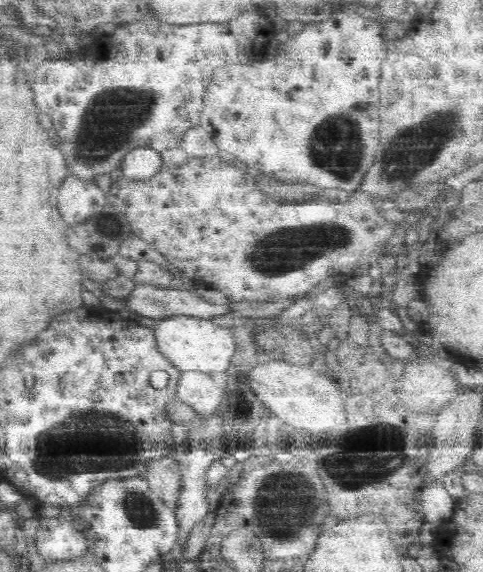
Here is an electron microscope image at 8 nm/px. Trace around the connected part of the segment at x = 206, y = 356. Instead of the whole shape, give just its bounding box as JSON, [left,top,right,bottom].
[154,314,234,377]

